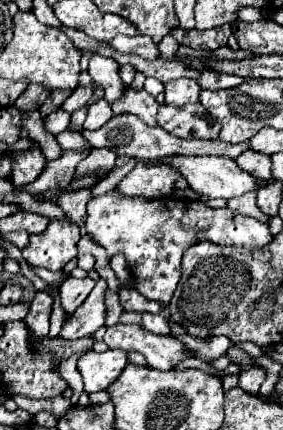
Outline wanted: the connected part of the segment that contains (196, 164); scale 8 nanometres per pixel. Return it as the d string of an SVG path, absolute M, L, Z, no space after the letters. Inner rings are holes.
M164 156L164 158L158 158L158 160L150 162L150 164L158 164L158 162L168 164L176 172L180 172L180 176L188 180L188 186L194 192L204 194L208 198L230 200L230 198L246 194L250 190L258 190L256 180L248 172L242 172L238 168L238 164L232 158L226 158L226 156Z

